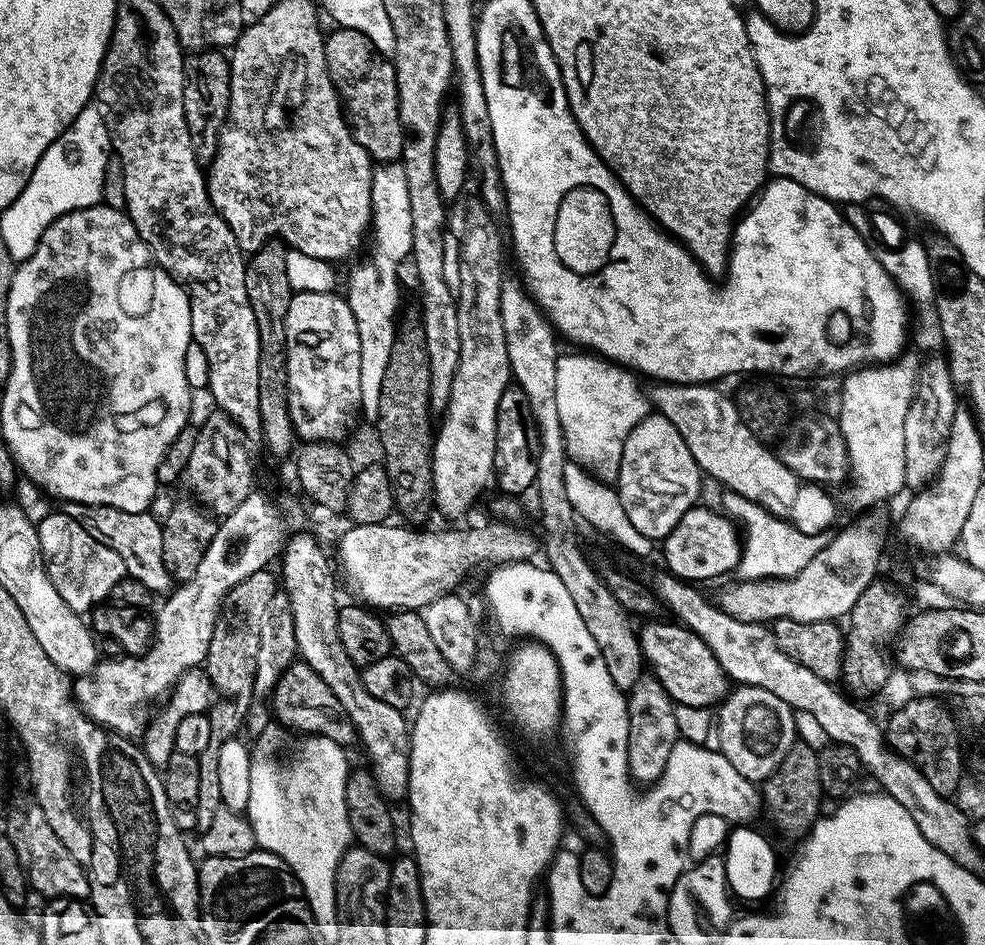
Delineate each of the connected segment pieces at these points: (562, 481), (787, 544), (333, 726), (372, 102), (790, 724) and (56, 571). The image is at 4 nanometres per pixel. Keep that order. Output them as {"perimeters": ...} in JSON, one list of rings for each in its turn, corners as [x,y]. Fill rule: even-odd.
{"perimeters":[[[[505,278],[502,282],[500,313],[502,314],[502,331],[506,333],[506,354],[510,358],[510,370],[515,387],[521,388],[530,402],[530,408],[536,419],[540,435],[540,454],[538,456],[538,474],[534,493],[540,499],[540,524],[548,535],[547,567],[570,590],[586,630],[594,637],[594,642],[602,650],[602,659],[606,661],[606,670],[614,678],[614,686],[627,694],[631,692],[640,678],[645,675],[646,665],[640,649],[637,629],[632,629],[633,621],[627,612],[620,608],[615,595],[599,578],[593,568],[593,561],[580,549],[576,541],[576,524],[578,517],[572,511],[570,498],[566,498],[566,476],[564,470],[568,463],[568,451],[562,434],[562,418],[558,418],[558,366],[556,358],[557,333],[548,323],[543,312],[526,295],[519,279]]],[[[725,489],[722,494],[720,502],[723,513],[740,523],[741,529],[745,532],[744,545],[736,571],[737,577],[741,580],[796,576],[831,540],[829,533],[806,534],[788,520],[773,515],[760,504],[743,498],[734,491]]],[[[293,662],[287,670],[281,674],[281,678],[270,695],[270,712],[276,716],[288,728],[297,728],[300,734],[313,736],[325,736],[331,740],[339,740],[345,746],[357,743],[356,727],[346,714],[342,702],[334,698],[334,690],[310,670],[310,666],[303,662]]],[[[339,26],[324,38],[326,66],[332,85],[340,95],[340,103],[352,129],[352,137],[366,149],[373,161],[390,164],[399,161],[404,149],[404,127],[398,114],[398,82],[396,66],[374,46],[366,34]]],[[[741,684],[733,687],[719,705],[718,719],[714,724],[714,736],[716,740],[720,739],[718,751],[728,759],[730,766],[734,766],[734,770],[738,770],[738,774],[742,774],[753,782],[763,782],[770,774],[774,774],[776,767],[784,761],[786,754],[798,742],[796,712],[789,704],[782,702],[778,694],[770,694],[770,690],[758,686]]],[[[60,510],[42,517],[38,520],[36,533],[44,556],[44,569],[48,571],[50,582],[54,582],[54,590],[58,590],[62,602],[66,602],[70,610],[91,613],[93,608],[105,603],[111,597],[114,586],[125,579],[123,558],[97,536],[91,536],[81,524],[74,522],[67,511]]]]}

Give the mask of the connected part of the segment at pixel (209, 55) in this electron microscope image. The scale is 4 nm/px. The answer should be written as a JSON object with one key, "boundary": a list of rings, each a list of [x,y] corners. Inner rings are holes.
{"boundary":[[[205,50],[189,55],[184,66],[186,126],[196,161],[201,166],[211,164],[220,141],[220,132],[224,129],[224,121],[228,118],[228,103],[230,102],[229,63],[229,57],[223,51]]]}

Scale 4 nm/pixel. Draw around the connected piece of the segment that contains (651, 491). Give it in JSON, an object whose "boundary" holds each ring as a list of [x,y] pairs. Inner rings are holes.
{"boundary":[[[650,414],[626,438],[626,446],[622,450],[622,462],[620,463],[620,478],[618,481],[618,491],[622,510],[626,510],[626,515],[630,518],[631,524],[641,532],[646,534],[654,542],[663,541],[678,526],[678,522],[688,513],[691,508],[697,507],[700,496],[700,480],[702,473],[700,467],[696,465],[694,454],[690,454],[690,446],[678,434],[678,426],[670,422],[670,418],[659,414]]]}

